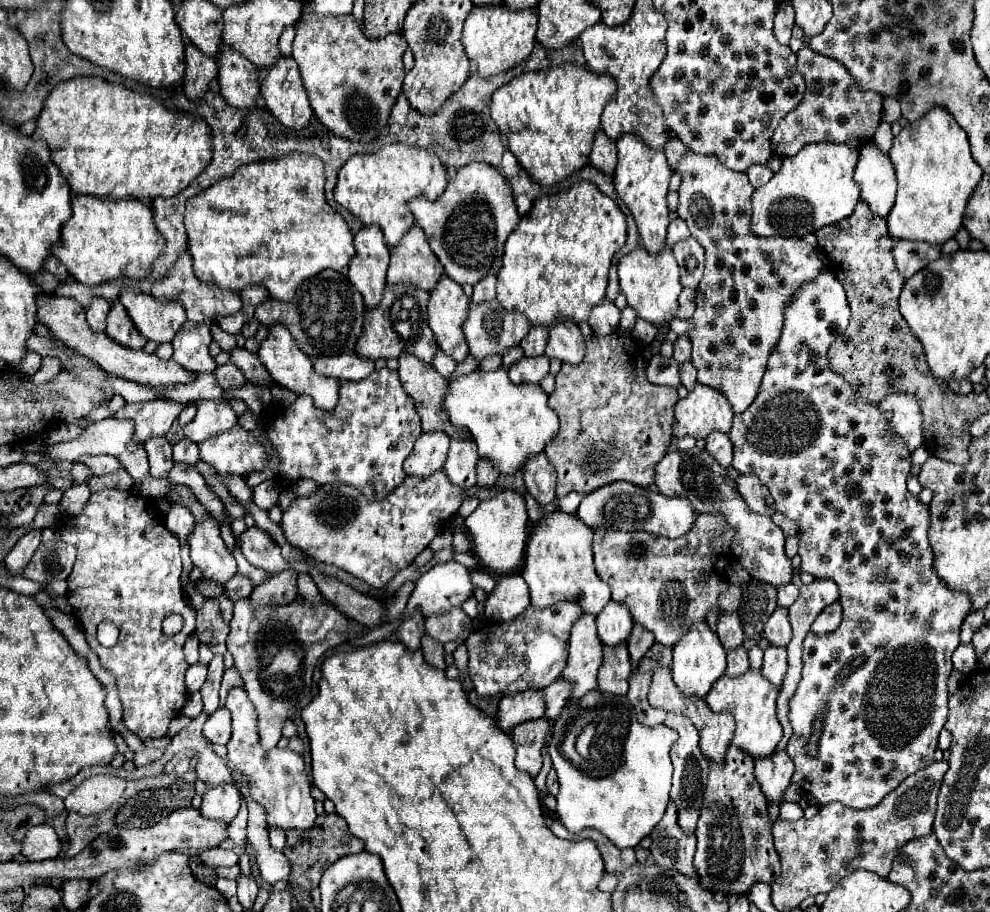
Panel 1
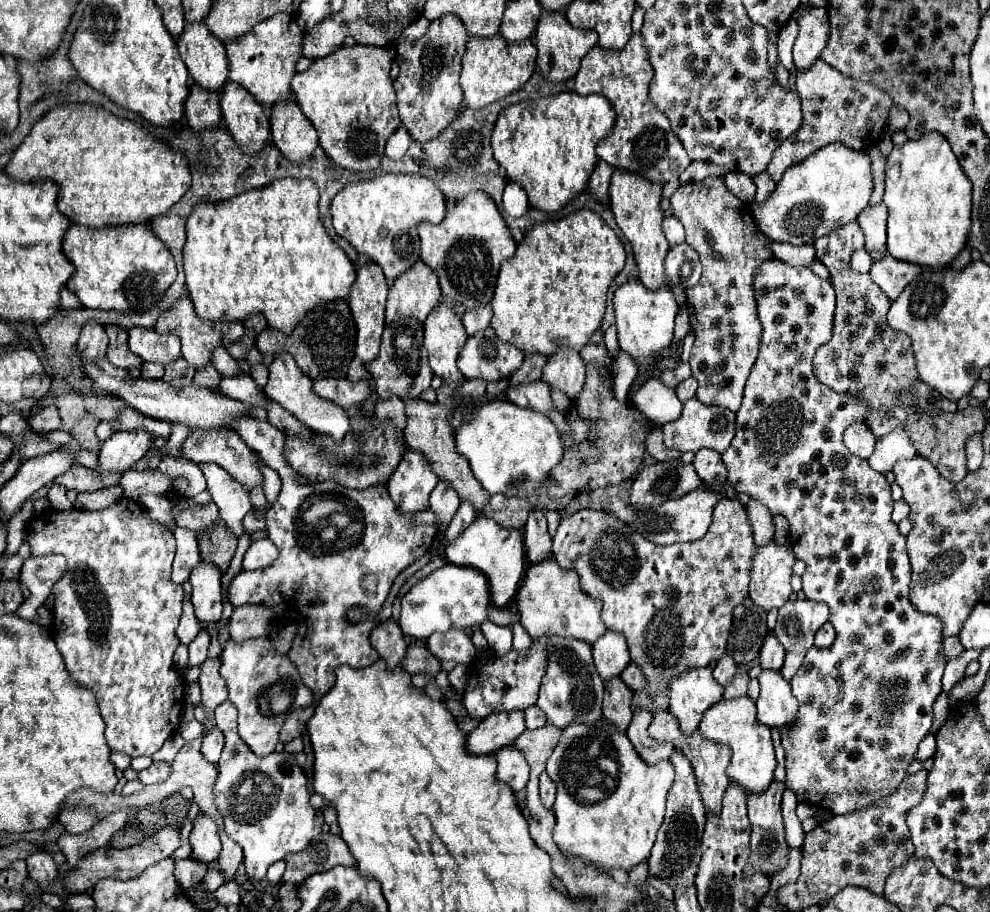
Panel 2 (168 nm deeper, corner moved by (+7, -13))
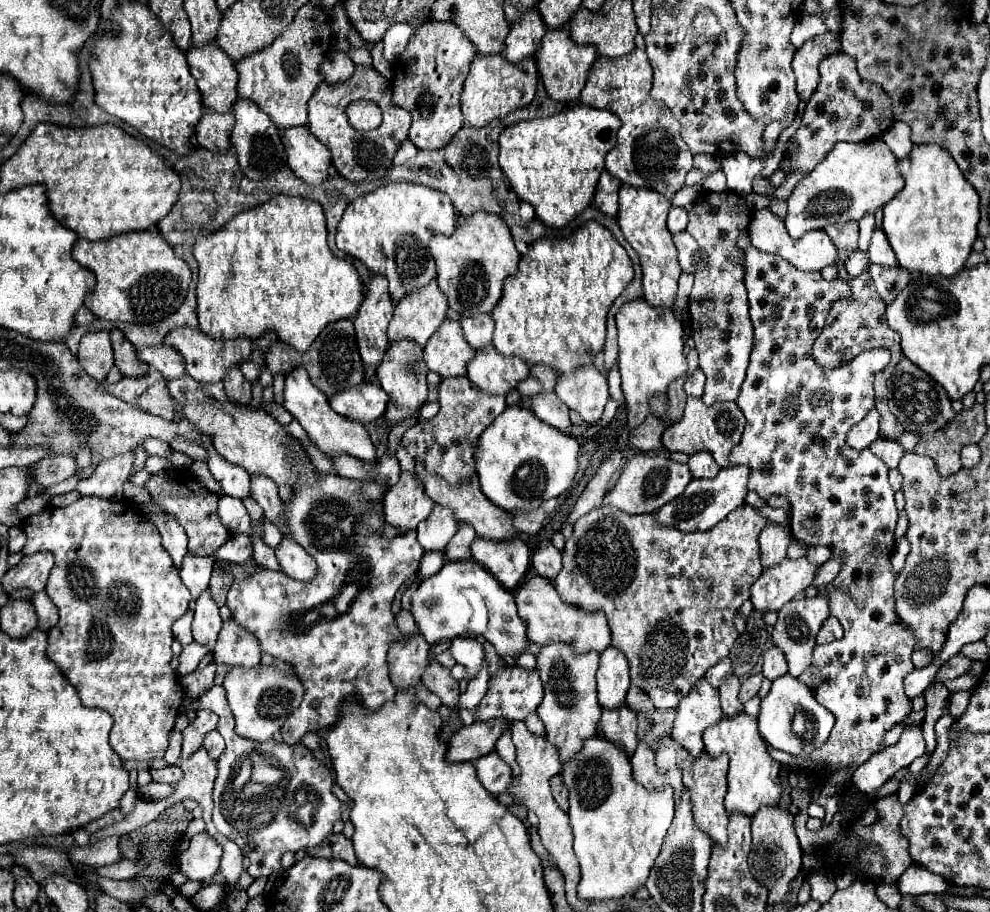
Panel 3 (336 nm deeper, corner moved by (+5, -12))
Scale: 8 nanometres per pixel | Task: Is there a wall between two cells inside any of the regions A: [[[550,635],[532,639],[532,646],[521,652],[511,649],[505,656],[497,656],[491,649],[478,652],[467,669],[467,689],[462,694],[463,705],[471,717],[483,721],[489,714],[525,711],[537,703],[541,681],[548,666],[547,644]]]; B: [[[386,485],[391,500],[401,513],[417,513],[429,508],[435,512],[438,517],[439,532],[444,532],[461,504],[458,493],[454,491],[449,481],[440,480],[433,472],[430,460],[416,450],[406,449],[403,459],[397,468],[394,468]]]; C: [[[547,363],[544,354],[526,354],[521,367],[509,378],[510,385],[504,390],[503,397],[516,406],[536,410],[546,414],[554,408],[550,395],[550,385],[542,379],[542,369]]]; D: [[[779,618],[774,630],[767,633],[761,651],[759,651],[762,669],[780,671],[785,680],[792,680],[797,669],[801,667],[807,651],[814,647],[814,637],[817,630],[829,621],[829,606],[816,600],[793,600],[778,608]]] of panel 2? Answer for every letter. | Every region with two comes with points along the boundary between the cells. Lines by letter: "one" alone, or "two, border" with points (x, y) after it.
A: one
B: two, border (440, 481), (434, 486), (429, 495), (429, 507)
C: two, border (541, 379), (539, 378), (524, 384), (510, 384)
D: two, border (772, 631), (784, 650), (784, 660), (780, 670)

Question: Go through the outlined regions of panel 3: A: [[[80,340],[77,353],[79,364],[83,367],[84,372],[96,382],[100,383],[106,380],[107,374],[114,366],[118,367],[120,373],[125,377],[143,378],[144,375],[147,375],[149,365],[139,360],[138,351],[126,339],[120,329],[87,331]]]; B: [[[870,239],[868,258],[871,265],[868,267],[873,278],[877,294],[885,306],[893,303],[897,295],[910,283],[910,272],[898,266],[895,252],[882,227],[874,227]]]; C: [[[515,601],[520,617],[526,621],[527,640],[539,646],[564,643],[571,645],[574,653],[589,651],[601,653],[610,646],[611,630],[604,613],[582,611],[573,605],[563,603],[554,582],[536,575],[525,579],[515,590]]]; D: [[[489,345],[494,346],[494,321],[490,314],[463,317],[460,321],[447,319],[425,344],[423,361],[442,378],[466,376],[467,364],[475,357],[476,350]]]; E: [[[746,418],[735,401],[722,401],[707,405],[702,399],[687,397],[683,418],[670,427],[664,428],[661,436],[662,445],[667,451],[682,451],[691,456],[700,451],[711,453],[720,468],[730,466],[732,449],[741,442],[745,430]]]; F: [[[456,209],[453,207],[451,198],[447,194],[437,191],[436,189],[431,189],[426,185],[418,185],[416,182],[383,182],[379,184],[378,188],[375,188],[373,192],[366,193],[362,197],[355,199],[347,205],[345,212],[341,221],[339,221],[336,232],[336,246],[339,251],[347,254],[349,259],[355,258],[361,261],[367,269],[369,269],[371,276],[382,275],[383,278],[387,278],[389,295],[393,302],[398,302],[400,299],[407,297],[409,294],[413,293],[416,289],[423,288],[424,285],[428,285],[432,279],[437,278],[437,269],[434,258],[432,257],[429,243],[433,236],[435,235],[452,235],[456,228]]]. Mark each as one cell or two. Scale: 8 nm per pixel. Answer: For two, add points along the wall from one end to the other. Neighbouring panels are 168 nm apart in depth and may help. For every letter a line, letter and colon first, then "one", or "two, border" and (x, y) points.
A: two, border (109, 330), (111, 348), (114, 365)
B: two, border (871, 264), (885, 266), (898, 266)
C: one
D: two, border (460, 321), (460, 327), (466, 342), (475, 350)
E: one
F: one

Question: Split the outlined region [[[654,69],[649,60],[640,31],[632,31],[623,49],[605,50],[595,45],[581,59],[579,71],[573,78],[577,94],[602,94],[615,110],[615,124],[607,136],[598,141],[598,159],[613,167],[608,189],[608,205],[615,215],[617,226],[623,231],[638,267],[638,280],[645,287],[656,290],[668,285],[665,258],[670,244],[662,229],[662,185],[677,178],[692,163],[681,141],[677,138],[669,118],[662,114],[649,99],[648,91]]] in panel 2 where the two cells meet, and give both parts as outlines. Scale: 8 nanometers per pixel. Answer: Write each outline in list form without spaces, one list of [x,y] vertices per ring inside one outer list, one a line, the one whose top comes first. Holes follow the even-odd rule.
[[[632,31],[623,49],[605,50],[595,45],[581,59],[579,71],[573,78],[577,94],[602,94],[615,110],[615,124],[607,136],[598,141],[598,159],[608,162],[613,169],[623,169],[661,185],[677,178],[692,163],[681,141],[677,138],[669,118],[649,99],[648,91],[654,69],[649,60],[640,31]]]
[[[614,169],[608,189],[608,205],[615,215],[617,226],[631,243],[638,267],[638,280],[641,280],[643,285],[651,290],[668,285],[664,263],[670,244],[667,243],[662,229],[664,213],[660,207],[661,199],[661,184],[650,182],[634,172]]]

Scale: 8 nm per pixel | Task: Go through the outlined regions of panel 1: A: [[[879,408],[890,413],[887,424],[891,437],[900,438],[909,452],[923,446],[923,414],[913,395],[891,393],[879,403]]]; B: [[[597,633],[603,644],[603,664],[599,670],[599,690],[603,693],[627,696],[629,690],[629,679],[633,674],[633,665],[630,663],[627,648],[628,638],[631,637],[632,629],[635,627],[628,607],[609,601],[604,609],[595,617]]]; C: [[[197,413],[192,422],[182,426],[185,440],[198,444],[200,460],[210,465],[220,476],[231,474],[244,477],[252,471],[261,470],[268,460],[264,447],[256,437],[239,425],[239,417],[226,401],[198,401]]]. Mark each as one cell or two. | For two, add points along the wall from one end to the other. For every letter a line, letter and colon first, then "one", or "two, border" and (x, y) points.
A: one
B: two, border (626, 644), (621, 643), (617, 647), (603, 645)
C: two, border (238, 424), (235, 424), (226, 431), (210, 436), (198, 444)

